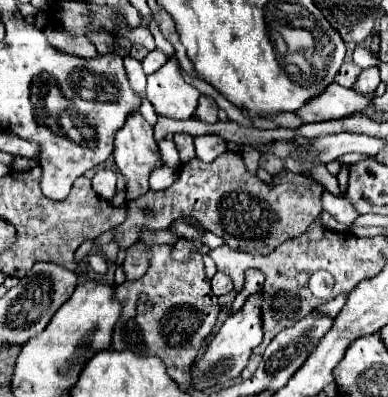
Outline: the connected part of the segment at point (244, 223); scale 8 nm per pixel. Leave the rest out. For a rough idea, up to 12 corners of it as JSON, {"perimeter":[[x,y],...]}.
{"perimeter":[[242,156],[182,164],[128,204],[114,242],[190,216],[234,250],[270,254],[320,216],[318,182],[268,186]]}

